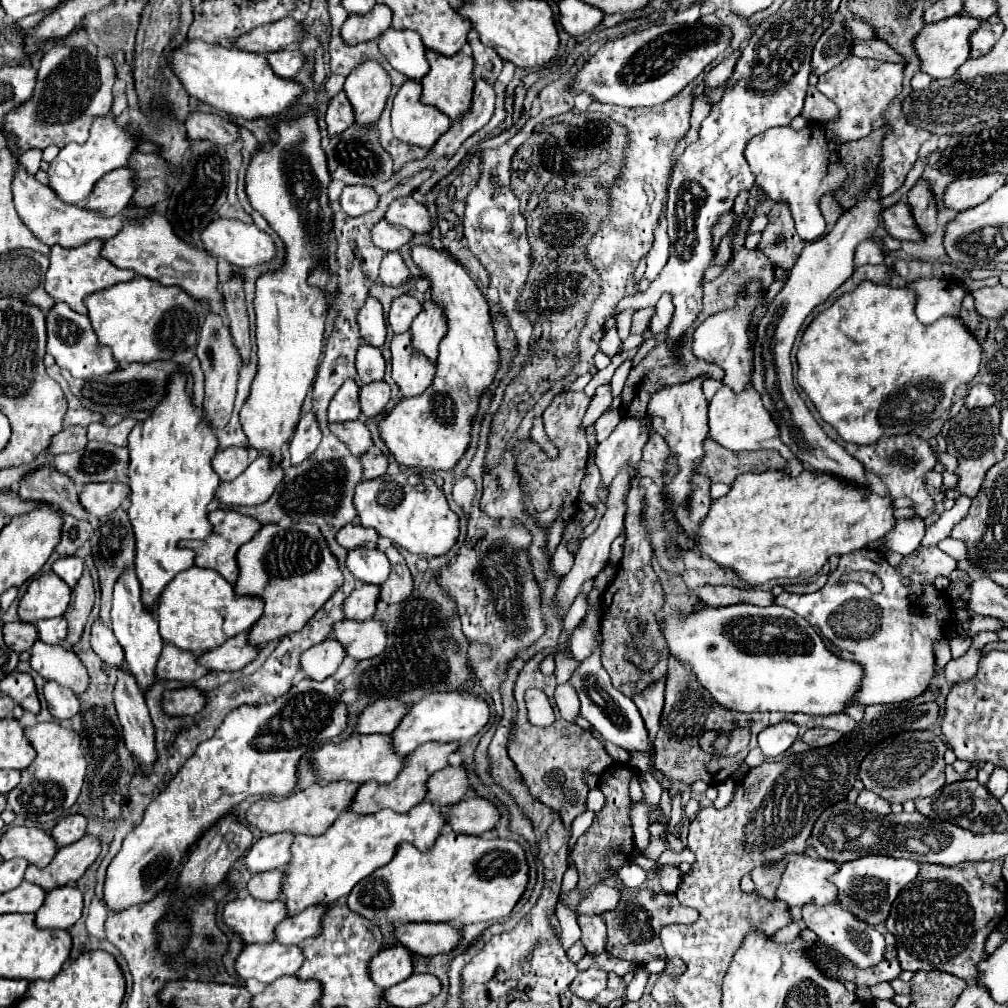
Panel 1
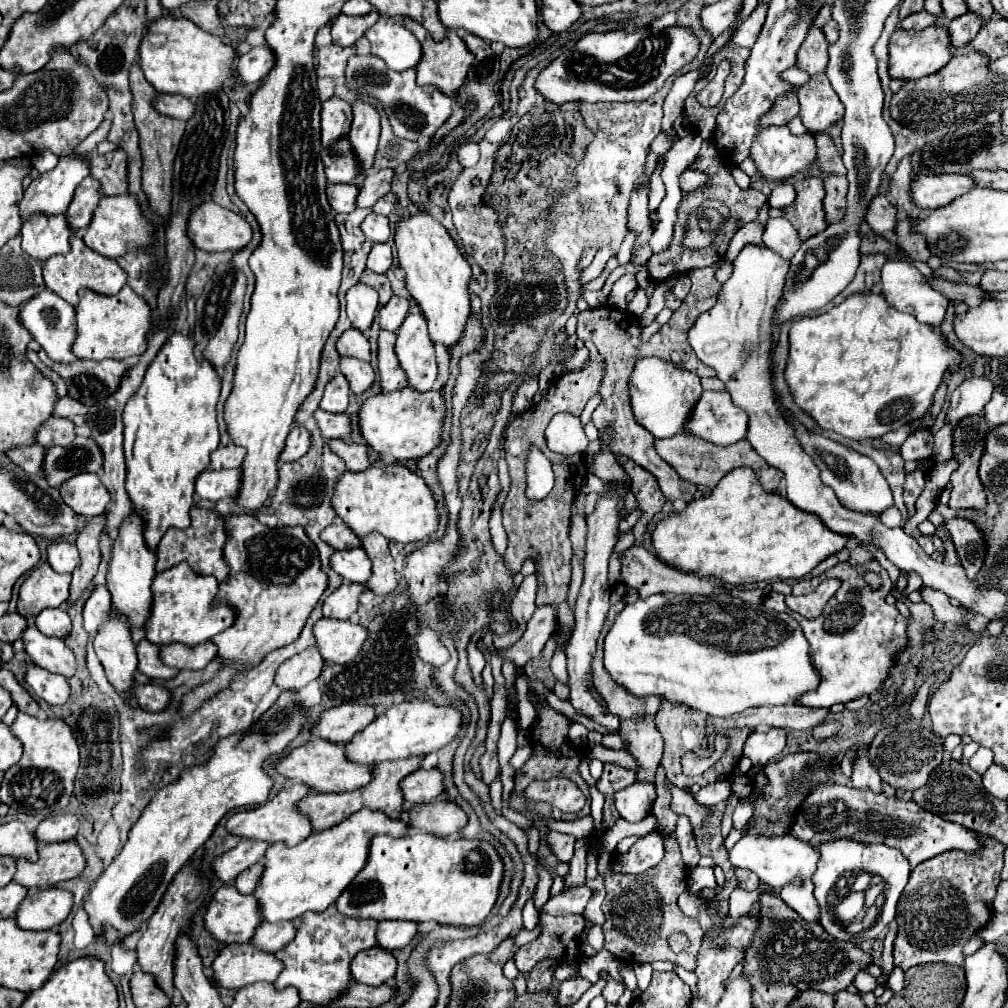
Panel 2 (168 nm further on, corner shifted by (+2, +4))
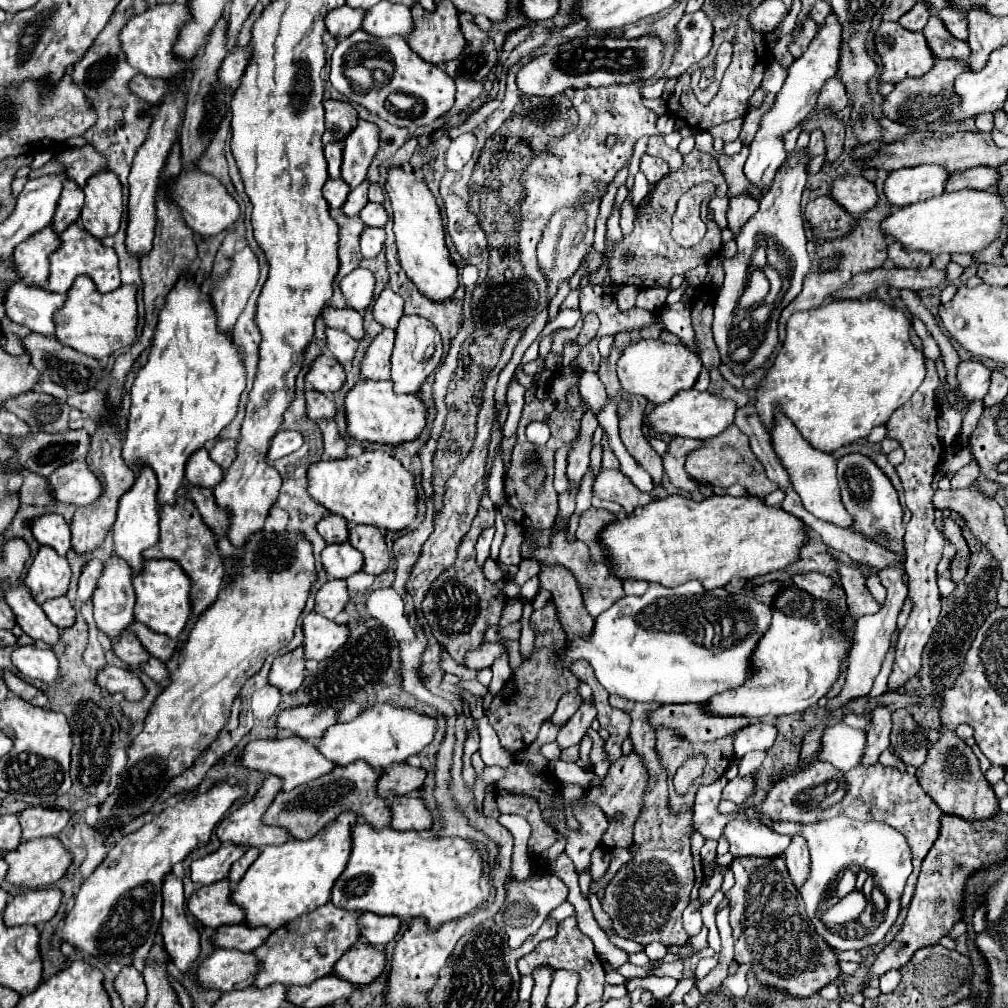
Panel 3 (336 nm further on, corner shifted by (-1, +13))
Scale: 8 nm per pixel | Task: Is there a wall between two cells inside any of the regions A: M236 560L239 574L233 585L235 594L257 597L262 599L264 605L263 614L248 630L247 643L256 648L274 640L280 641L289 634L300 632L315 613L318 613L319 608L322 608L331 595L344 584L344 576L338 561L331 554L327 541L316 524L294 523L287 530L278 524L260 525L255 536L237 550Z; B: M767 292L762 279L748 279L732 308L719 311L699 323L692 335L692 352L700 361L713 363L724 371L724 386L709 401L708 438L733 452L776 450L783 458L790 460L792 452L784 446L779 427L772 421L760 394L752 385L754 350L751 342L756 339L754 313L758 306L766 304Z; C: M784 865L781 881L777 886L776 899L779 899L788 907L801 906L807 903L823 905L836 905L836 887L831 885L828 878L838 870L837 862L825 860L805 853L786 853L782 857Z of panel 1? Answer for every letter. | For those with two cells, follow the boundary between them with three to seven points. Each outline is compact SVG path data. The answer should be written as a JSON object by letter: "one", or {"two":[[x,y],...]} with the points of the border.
{"A":"one","B":{"two":[[751,385],[738,393],[734,393],[726,385],[724,386]]},"C":"one"}

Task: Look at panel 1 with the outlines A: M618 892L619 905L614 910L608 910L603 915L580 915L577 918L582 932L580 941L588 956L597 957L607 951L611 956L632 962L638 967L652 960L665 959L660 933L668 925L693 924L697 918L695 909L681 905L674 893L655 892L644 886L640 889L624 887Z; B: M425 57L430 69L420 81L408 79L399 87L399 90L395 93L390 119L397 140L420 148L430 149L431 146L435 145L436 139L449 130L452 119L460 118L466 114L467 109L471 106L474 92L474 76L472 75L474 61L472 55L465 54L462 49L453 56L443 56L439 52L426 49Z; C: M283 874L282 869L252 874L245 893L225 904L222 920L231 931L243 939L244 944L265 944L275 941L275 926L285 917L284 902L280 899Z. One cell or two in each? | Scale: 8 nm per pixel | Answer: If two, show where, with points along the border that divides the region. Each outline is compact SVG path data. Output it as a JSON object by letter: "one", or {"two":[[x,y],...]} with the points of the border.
{"A":{"two":[[602,915],[606,925],[606,950]]},"B":{"two":[[420,80],[421,91],[419,98],[423,102],[434,105],[451,119]]},"C":{"two":[[244,893],[250,894],[256,899],[279,899]]}}

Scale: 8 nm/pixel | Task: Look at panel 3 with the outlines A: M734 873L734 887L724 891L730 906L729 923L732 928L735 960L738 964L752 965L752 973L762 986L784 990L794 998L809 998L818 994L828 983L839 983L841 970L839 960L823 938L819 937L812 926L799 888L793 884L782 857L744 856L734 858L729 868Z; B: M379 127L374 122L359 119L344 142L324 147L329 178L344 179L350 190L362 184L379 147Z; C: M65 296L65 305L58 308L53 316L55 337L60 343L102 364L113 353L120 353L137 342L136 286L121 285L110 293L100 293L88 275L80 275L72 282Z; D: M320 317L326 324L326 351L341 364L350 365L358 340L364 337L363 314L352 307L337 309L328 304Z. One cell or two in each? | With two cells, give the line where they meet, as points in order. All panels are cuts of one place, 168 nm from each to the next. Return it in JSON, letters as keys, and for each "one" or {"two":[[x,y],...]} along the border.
{"A":"one","B":{"two":[[343,142],[340,166],[341,177]]},"C":"one","D":{"two":[[326,327],[330,326],[343,330],[357,340]]}}

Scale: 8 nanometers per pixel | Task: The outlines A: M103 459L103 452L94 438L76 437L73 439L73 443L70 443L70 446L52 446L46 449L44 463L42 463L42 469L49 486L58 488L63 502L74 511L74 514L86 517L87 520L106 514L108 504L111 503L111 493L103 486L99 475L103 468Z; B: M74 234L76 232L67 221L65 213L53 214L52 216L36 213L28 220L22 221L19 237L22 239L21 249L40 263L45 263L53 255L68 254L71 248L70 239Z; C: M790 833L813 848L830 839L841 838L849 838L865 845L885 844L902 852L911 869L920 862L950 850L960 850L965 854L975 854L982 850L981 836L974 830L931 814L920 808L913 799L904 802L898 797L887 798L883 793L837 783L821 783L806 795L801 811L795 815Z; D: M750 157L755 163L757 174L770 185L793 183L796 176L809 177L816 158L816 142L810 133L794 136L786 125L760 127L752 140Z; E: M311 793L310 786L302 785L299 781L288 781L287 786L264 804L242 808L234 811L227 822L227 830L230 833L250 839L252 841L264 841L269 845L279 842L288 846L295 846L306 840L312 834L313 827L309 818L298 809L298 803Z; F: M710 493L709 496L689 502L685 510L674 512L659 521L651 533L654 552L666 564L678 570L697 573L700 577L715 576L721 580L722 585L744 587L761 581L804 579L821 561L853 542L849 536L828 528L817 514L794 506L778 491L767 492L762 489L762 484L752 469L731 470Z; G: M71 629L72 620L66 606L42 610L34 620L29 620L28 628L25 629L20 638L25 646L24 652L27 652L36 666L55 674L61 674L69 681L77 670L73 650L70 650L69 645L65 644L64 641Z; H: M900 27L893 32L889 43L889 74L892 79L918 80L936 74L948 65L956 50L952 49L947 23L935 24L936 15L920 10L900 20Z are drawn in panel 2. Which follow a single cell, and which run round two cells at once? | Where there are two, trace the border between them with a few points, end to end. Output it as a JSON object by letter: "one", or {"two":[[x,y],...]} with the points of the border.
{"A":{"two":[[98,474],[91,472],[77,473],[63,481],[58,488]]},"B":"one","C":"one","D":"one","E":"one","F":"one","G":{"two":[[33,620],[33,623],[42,633],[63,639]]},"H":{"two":[[934,24],[931,23],[919,30],[900,27]]}}

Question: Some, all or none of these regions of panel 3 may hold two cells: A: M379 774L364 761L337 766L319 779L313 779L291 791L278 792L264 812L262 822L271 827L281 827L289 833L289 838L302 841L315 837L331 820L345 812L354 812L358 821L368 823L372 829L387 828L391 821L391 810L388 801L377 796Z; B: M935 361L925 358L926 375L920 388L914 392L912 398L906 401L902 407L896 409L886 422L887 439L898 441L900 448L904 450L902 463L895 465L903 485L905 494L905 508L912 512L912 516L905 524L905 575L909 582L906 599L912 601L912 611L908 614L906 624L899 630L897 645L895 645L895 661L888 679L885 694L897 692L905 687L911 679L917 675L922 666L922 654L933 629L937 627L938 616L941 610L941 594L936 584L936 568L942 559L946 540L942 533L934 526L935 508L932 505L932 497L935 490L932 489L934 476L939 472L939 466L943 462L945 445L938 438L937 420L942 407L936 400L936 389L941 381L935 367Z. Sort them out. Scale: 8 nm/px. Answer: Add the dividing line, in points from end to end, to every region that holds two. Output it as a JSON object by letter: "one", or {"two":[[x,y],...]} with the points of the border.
{"A":"one","B":"one"}

